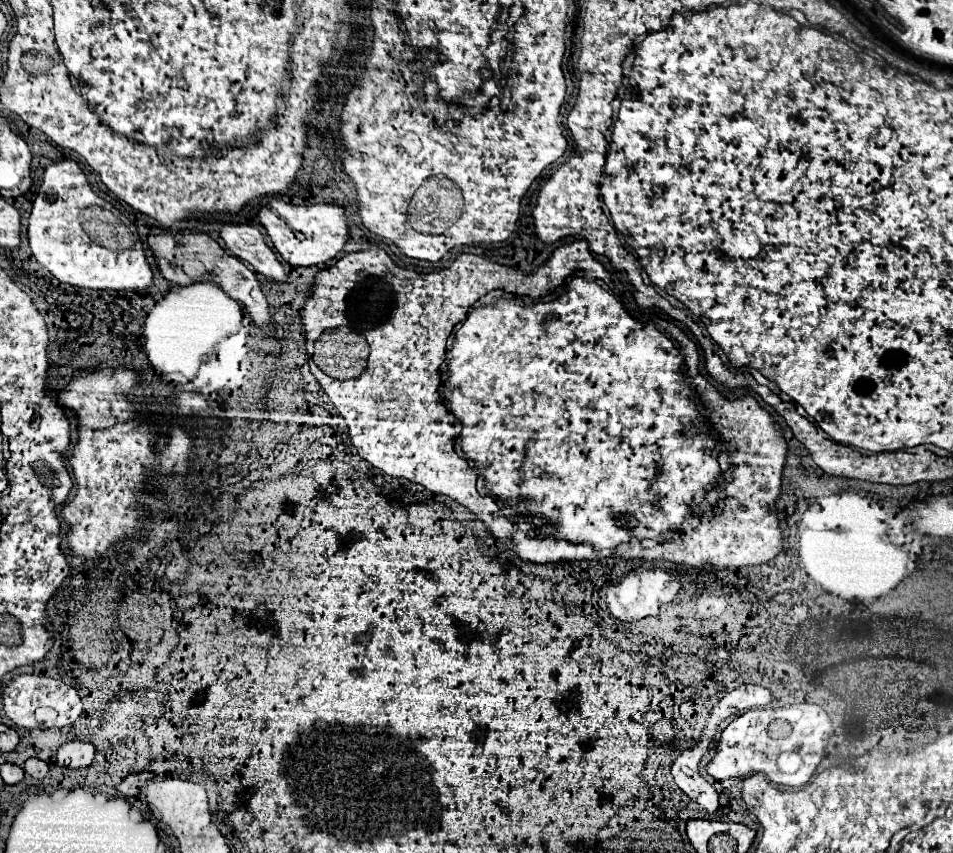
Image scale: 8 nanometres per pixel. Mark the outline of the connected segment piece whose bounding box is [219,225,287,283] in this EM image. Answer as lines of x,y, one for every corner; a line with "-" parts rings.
227,225
219,233
227,249
247,263
253,271
275,279
279,283
287,281
287,271
279,263
275,251
263,241
263,235
253,225

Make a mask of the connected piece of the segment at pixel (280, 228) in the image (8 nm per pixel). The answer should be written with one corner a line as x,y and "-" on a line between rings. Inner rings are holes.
271,201
261,207
259,221
265,225
273,247
279,251
279,255
293,267
309,267
331,261
347,243
349,239
349,223
347,213
337,203
325,203
325,205
309,205
299,207
285,201

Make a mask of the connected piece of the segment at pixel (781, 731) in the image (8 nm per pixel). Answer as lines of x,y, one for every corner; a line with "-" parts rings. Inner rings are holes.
775,719
767,727
767,735
771,739
781,739
781,737
787,737
789,733
791,733
791,723
789,721
783,721
783,719

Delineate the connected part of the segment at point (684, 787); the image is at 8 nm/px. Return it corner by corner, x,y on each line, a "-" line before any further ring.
701,739
691,749
691,753
689,749
683,751
673,763
673,777
683,793
687,793
693,801
697,801
703,809
713,814
719,809
719,795
715,787
699,773
699,763
709,751
709,745
711,745
711,739

